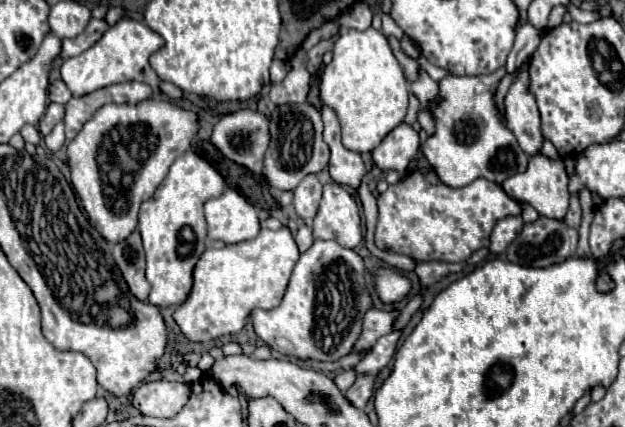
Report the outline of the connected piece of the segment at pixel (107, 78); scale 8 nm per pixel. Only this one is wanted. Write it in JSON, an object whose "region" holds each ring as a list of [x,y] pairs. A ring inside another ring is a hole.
{"region":[[[124,17],[116,25],[112,25],[94,47],[90,47],[88,51],[76,57],[66,59],[60,67],[60,75],[74,97],[84,97],[96,89],[102,89],[114,83],[126,83],[126,81],[142,81],[142,83],[148,83],[154,91],[158,91],[158,75],[150,67],[148,59],[162,45],[164,45],[164,39],[156,31],[152,31],[140,21]]]}

